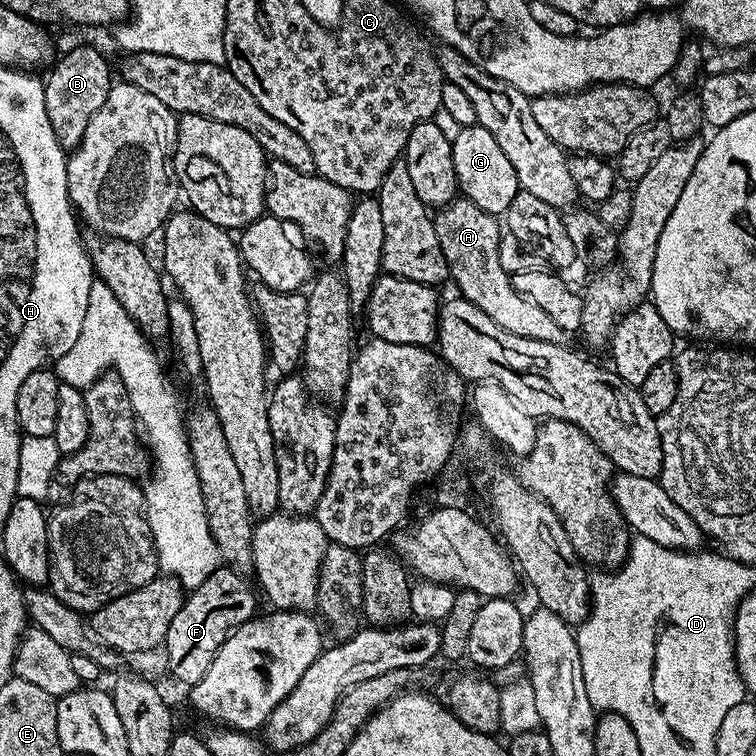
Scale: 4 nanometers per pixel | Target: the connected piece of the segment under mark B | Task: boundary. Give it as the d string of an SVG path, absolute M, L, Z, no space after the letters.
M72 48L60 61L58 60L51 65L52 73L44 80L46 114L50 118L50 126L54 126L54 138L58 138L64 149L71 150L82 142L82 134L86 134L86 126L90 126L90 118L94 118L94 114L102 110L102 102L106 102L114 83L114 72L113 69L112 72L108 69L107 58L96 48Z

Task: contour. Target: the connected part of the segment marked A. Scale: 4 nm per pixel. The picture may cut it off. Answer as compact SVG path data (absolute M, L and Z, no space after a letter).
M457 198L439 209L435 213L434 219L438 234L438 246L442 246L442 254L446 258L451 283L456 283L456 288L460 291L457 293L463 299L478 306L478 310L482 310L482 314L486 314L486 318L494 318L494 322L498 322L498 326L502 326L502 330L510 330L510 334L518 334L522 338L534 338L538 342L565 343L566 333L560 329L558 322L554 322L554 318L550 318L550 314L546 314L546 310L542 310L542 306L534 306L534 302L530 302L522 294L518 294L518 290L514 290L512 285L511 275L504 272L502 262L499 261L502 224L497 217L491 216L490 213L478 206L474 206L474 202Z

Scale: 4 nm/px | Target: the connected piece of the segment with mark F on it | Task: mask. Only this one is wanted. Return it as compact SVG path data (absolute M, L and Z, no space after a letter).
M221 566L214 574L210 574L210 578L206 578L206 582L202 582L202 586L191 589L182 610L174 614L174 622L170 622L168 637L165 638L162 648L163 651L168 651L169 670L185 686L197 684L202 674L210 670L210 662L214 662L214 654L218 654L222 642L226 642L228 635L257 615L257 593L250 580L249 584L244 574L235 567Z

